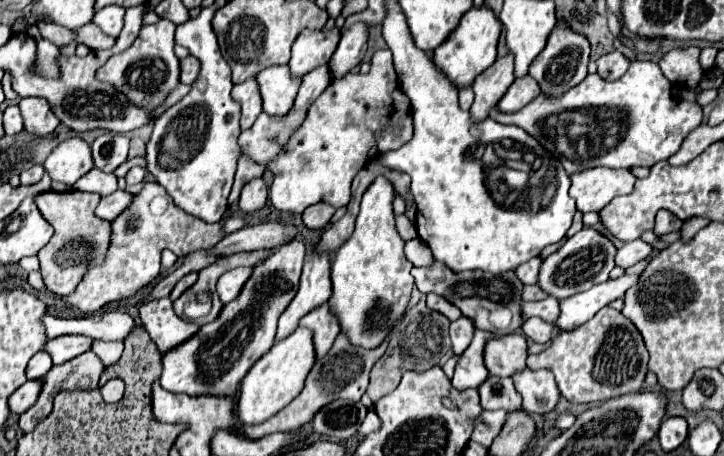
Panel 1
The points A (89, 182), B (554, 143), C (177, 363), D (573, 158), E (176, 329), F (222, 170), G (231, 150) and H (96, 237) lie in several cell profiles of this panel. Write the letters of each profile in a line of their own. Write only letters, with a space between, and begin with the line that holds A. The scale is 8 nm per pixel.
A
B D
C
E
F G
H

